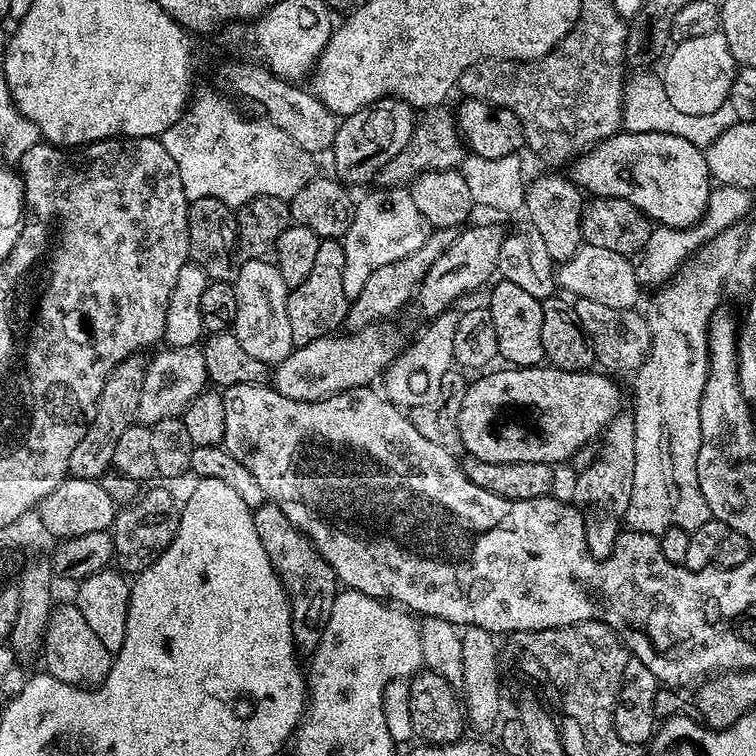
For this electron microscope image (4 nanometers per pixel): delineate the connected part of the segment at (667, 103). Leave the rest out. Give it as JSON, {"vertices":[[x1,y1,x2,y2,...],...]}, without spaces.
{"vertices":[[657,73,638,74,625,83,621,125,627,132,674,134,675,137,686,138,688,142,705,150,738,121,736,110,728,100,710,114,685,114,677,110,666,92,663,77]]}

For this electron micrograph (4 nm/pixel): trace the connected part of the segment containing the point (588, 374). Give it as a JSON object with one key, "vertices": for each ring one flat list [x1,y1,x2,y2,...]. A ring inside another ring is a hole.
{"vertices":[[504,366,501,372,491,372,477,375,480,377,465,390,464,397,460,400,460,408,458,404,456,412,460,444,468,456,479,460,563,465,572,459,572,455,580,447,593,443,619,411,620,390,612,381,615,379,600,370,571,372,551,366,535,368]]}

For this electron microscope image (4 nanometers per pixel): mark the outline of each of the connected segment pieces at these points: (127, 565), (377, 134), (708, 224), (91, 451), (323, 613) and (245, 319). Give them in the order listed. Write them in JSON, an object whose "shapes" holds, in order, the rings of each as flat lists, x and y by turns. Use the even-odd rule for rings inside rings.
{"shapes":[[[152,488,149,492,141,491,135,500,121,507,117,511,116,522,110,529,116,547,115,567,125,574,135,574,150,567,168,549,170,542,174,542,174,534,178,534,180,510,181,505,178,500,176,504,175,498,164,488]],[[387,96,385,100,374,102,354,114,343,117,330,149,330,156,336,159,335,175,348,186,370,182,372,184,382,168,410,142,416,115,412,105,405,100]],[[717,183,712,189,708,199,708,208,704,216,696,223,693,228,666,228,663,226,653,227,648,242,644,245,638,256,636,273,641,285,656,284,663,286,680,271,685,260,698,251,703,244,713,240,724,228,728,228,736,220,748,215,754,205,753,193,736,185,726,185],[640,259,640,260,639,260]],[[143,355,127,356,106,378,106,386,102,386,102,394,98,398,94,422,90,422,82,442,78,442,78,446,74,446,74,454,70,454,68,471,72,476,83,480,100,480,112,468,118,438,122,438,122,433,131,424,137,423,138,402,142,399,142,382,146,382,147,369]],[[266,502,252,513,254,518,254,530,258,530,258,538,262,538,262,546,266,549,266,556,274,566,274,570,280,575,281,582,290,602,292,614,292,629,294,630,294,642,301,653,311,654,316,651,318,642,326,630,326,622,330,622,330,606,334,606,334,598,338,591,338,581,330,562,322,558,322,554,313,546,312,540,286,514,280,509,280,505]],[[271,259,244,260,234,281,238,298,238,314,231,331,236,333,238,342,258,362,275,366,292,353,294,347,290,334,290,314,286,314,290,289]]]}

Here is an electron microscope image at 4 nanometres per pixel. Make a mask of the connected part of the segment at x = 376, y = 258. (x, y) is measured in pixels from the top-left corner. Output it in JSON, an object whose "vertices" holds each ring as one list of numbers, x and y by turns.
{"vertices":[[407,187,384,188,375,190,369,196,359,197,354,214,354,222,350,222,350,230,342,237,346,254,346,270,342,270,342,286,346,290,346,298,350,302,362,294,366,280,374,270,382,270,382,266,390,266,398,258,408,256,422,242,426,242,430,225,418,211,411,191]]}

